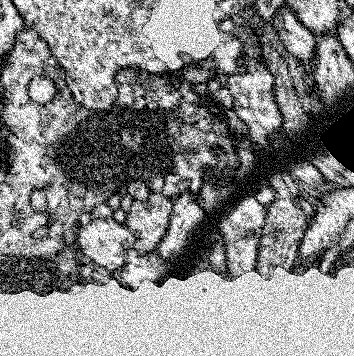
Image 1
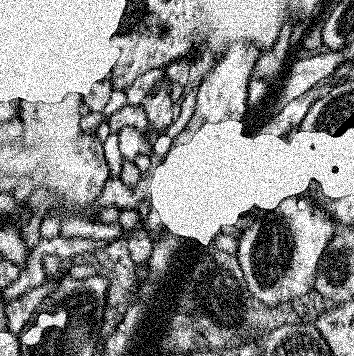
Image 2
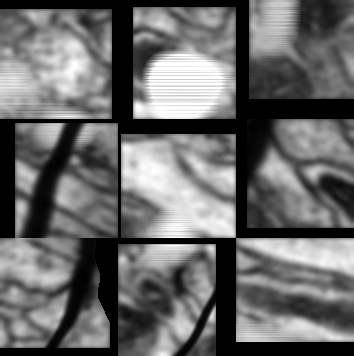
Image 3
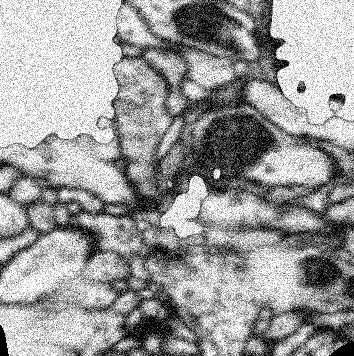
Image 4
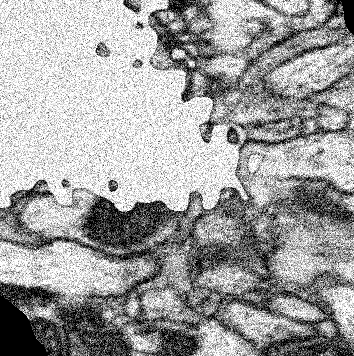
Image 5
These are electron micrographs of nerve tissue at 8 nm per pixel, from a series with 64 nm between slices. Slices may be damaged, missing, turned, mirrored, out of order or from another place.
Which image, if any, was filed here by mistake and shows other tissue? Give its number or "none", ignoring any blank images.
1

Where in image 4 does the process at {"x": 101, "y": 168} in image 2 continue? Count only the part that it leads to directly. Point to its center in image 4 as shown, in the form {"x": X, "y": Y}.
{"x": 213, "y": 295}

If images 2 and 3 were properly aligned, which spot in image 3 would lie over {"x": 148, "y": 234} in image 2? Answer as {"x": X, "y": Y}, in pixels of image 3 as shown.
{"x": 155, "y": 138}

